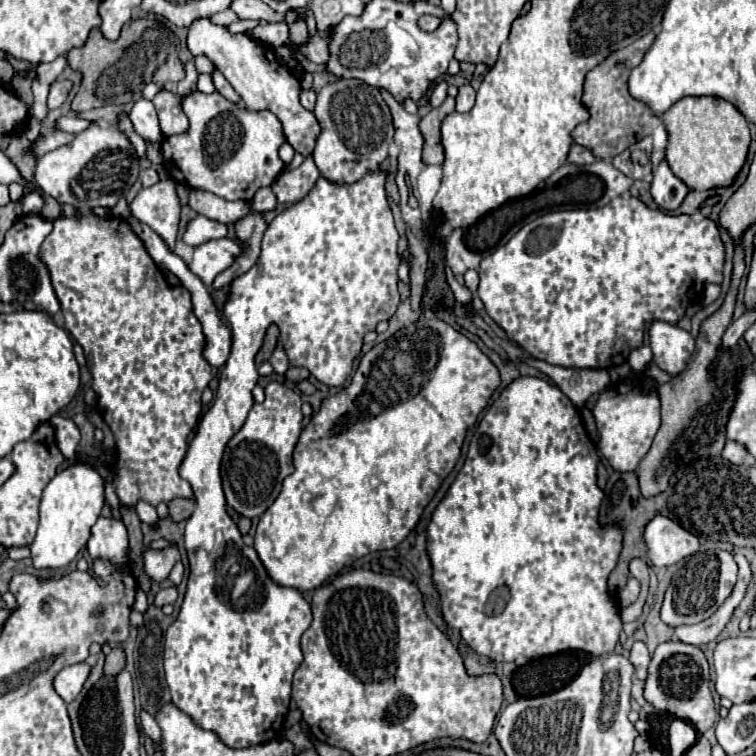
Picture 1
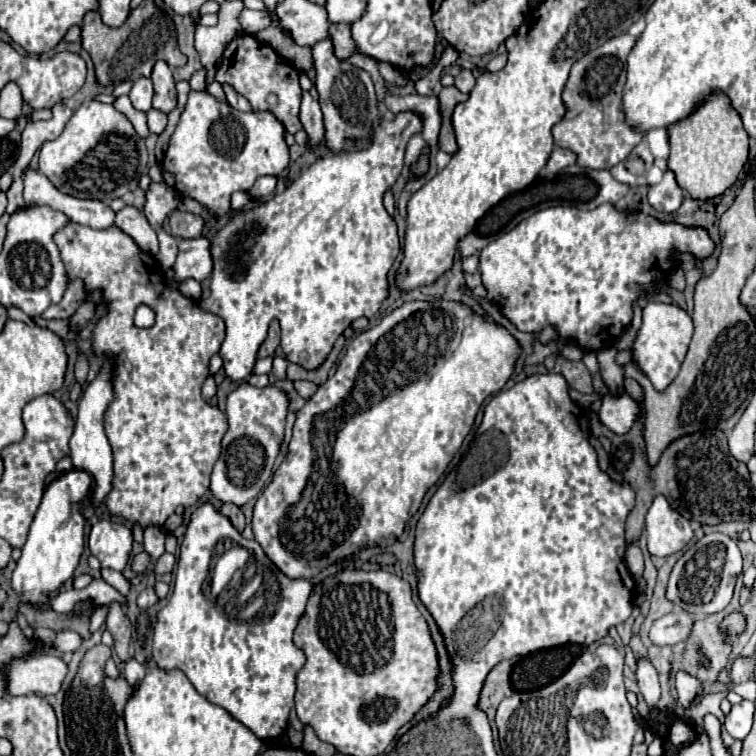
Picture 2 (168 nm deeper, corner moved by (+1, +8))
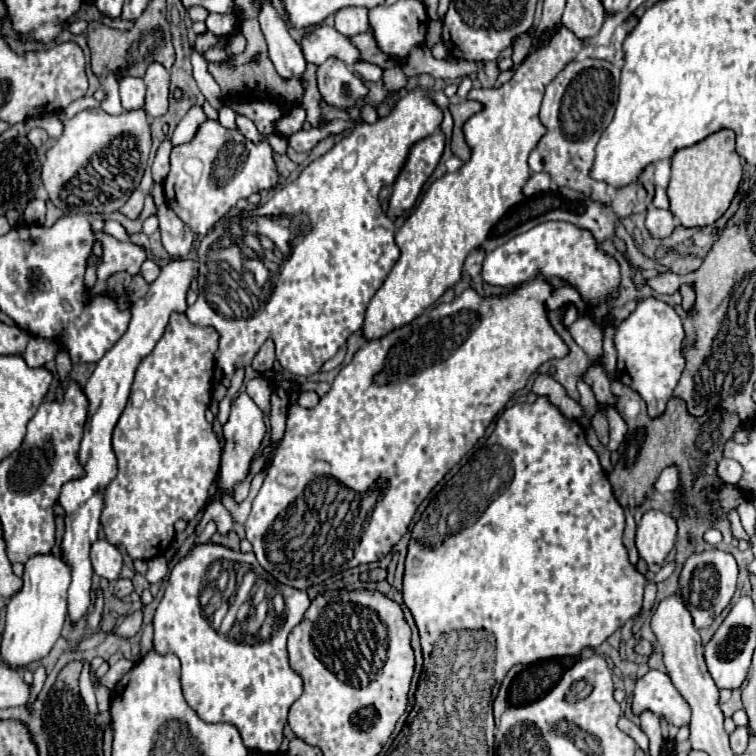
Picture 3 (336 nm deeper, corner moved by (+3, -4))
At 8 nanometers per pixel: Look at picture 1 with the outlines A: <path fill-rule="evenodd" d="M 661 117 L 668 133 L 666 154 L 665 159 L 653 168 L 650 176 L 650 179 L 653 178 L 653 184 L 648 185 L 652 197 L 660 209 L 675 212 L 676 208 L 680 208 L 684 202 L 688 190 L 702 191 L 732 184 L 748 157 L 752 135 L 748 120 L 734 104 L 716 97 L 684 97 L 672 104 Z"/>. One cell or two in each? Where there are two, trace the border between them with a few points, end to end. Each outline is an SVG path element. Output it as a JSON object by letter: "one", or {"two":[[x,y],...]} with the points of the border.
{"A":{"two":[[665,158],[670,169],[688,189]]}}

